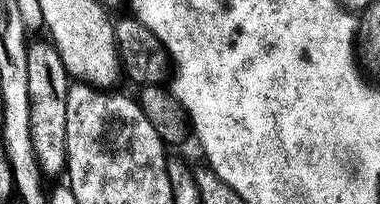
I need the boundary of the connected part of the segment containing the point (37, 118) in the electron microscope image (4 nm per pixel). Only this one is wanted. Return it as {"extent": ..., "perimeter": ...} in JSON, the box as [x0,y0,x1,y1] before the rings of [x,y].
{"extent":[27,41,69,179],"perimeter":[[[32,41],[27,48],[27,75],[29,76],[29,128],[33,152],[39,170],[48,179],[62,175],[67,169],[67,129],[65,128],[65,100],[69,75],[59,53],[50,41]]]}

